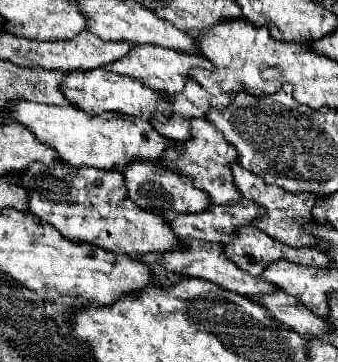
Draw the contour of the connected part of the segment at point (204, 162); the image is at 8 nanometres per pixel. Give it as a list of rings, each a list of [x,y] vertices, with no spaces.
[[[193,119],[191,125],[193,125],[191,141],[181,143],[185,147],[185,153],[175,153],[169,149],[169,153],[167,153],[169,161],[165,165],[181,175],[193,177],[195,185],[199,189],[205,189],[215,205],[237,205],[243,199],[243,195],[235,187],[233,173],[231,173],[233,163],[237,163],[235,147],[231,143],[227,143],[223,139],[223,133],[217,131],[217,127],[213,123],[209,123],[207,119]]]

